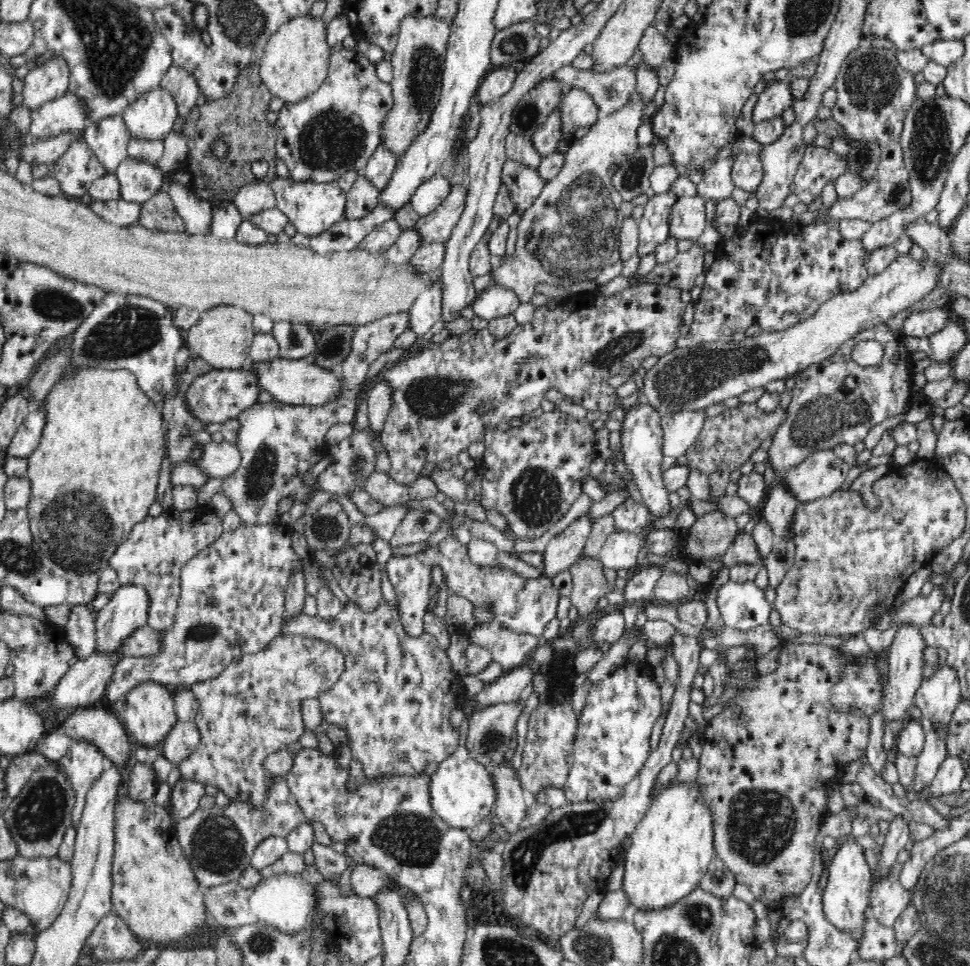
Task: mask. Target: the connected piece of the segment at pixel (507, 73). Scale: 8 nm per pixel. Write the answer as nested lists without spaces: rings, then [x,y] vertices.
[[[502,66],[495,68],[486,74],[477,90],[477,101],[480,105],[489,105],[500,100],[504,94],[512,90],[518,74],[514,68]]]

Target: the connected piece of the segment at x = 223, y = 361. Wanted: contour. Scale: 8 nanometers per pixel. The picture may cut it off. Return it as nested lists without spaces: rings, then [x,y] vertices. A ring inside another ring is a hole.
[[[218,305],[202,312],[202,318],[192,325],[185,335],[186,346],[193,356],[200,361],[206,361],[214,369],[240,370],[244,360],[248,358],[254,329],[252,328],[253,315],[243,308],[232,305]]]

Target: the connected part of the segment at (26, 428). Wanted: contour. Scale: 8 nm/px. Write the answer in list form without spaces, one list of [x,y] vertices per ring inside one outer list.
[[[44,404],[32,408],[7,446],[7,455],[28,458],[40,444],[45,425]]]

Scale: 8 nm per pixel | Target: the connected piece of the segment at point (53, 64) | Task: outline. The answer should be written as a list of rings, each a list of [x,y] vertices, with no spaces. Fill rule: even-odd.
[[[49,59],[36,65],[24,78],[24,104],[32,111],[69,91],[70,72],[64,59]]]

